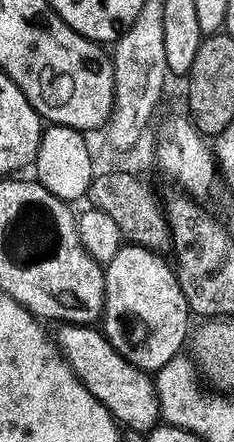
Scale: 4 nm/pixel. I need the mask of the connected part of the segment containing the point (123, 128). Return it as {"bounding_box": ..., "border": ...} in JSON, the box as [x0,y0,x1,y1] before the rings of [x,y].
{"bounding_box":[106,16,170,153],"border":[[[140,16],[114,46],[116,106],[112,108],[112,118],[106,126],[106,134],[108,133],[109,147],[116,153],[128,153],[139,147],[140,140],[164,97],[164,84],[170,81],[164,22],[157,18],[155,21],[148,16]]]}

